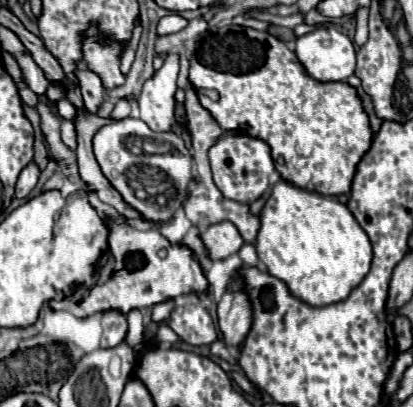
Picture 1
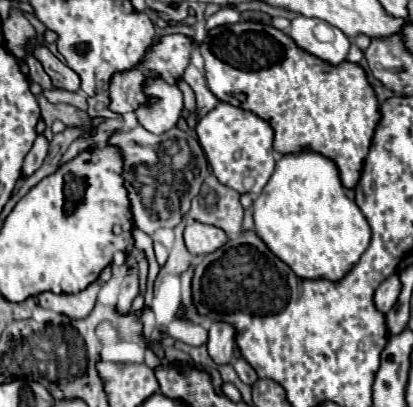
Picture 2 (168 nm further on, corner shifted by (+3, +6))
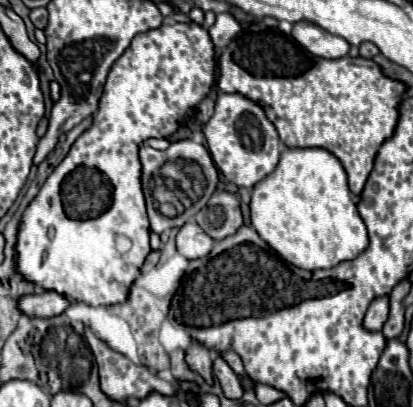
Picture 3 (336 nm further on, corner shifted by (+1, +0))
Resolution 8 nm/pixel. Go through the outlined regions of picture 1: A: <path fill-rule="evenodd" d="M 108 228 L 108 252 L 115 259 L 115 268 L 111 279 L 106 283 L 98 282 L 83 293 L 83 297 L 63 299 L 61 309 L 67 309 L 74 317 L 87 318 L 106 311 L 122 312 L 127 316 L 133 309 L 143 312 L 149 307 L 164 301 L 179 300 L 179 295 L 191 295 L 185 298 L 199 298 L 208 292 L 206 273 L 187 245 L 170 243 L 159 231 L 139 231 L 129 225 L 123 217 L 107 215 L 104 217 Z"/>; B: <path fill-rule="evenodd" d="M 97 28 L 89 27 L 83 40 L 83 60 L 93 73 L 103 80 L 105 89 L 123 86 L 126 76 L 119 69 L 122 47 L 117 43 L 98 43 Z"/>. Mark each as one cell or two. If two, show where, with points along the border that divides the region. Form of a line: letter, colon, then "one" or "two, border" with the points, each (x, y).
A: one
B: one

